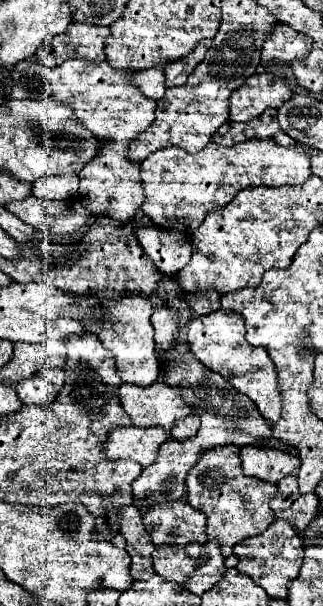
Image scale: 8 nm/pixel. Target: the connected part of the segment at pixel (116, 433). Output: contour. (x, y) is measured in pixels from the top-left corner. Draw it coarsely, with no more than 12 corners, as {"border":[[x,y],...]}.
{"border":[[161,426],[115,428],[103,444],[111,460],[155,462],[171,436]]}

